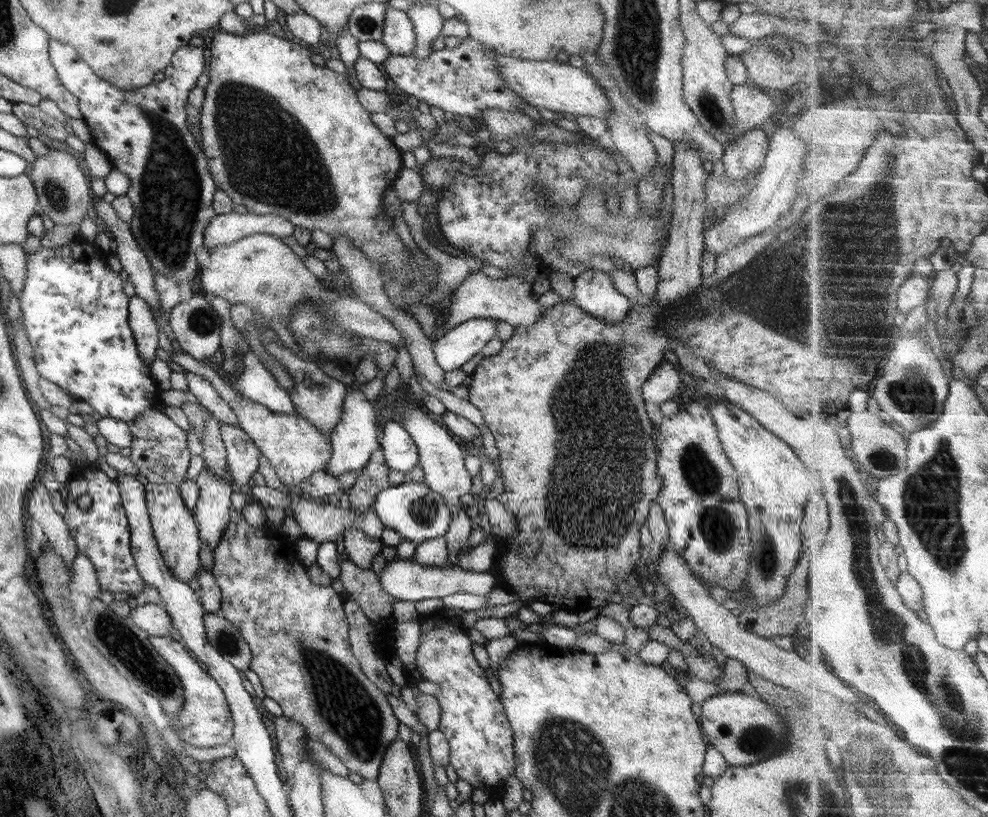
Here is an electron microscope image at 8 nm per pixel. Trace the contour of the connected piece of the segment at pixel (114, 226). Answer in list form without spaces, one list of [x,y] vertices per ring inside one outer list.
[[[102,198],[93,203],[93,210],[97,218],[105,224],[105,230],[113,236],[115,251],[120,260],[120,273],[134,288],[134,295],[144,300],[153,310],[160,312],[157,293],[154,289],[154,273],[148,265],[147,257],[140,251],[134,236],[130,233],[128,223],[123,222],[111,206],[110,202]]]

